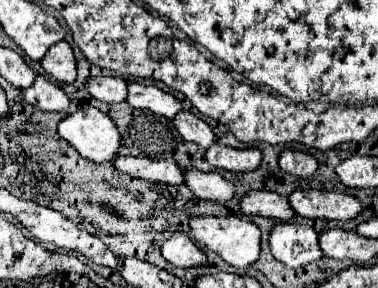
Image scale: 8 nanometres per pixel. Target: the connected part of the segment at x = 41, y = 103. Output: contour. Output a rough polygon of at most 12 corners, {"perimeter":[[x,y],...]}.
{"perimeter":[[38,75],[22,95],[42,111],[62,113],[68,95],[54,81]]}

